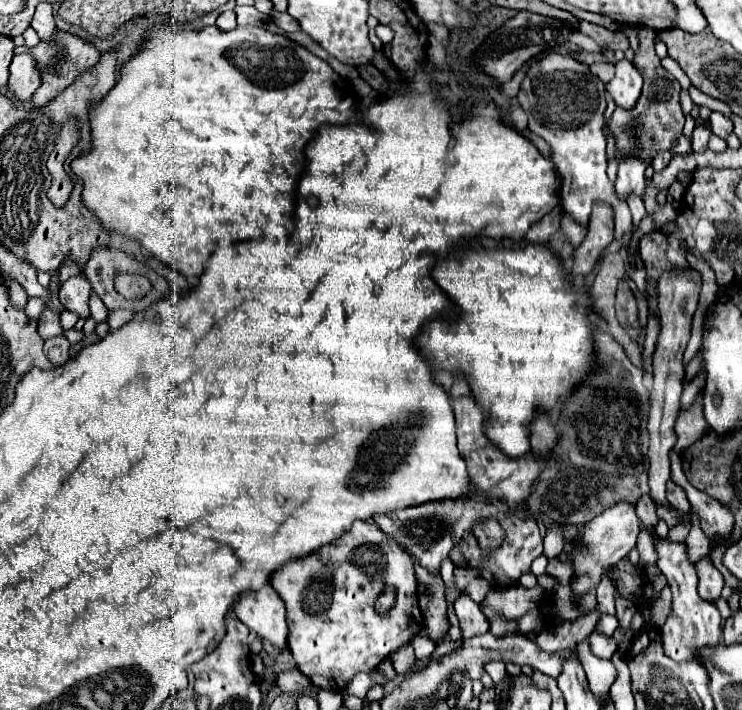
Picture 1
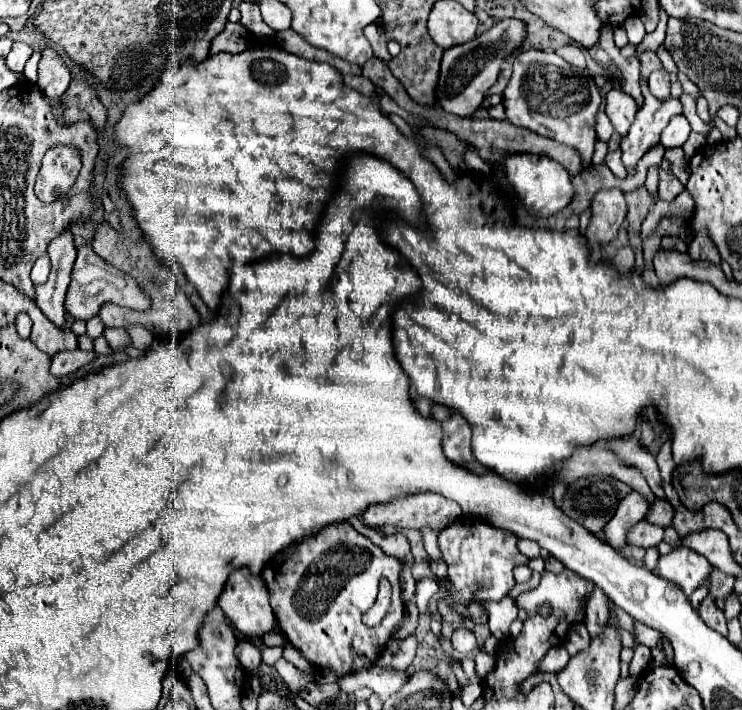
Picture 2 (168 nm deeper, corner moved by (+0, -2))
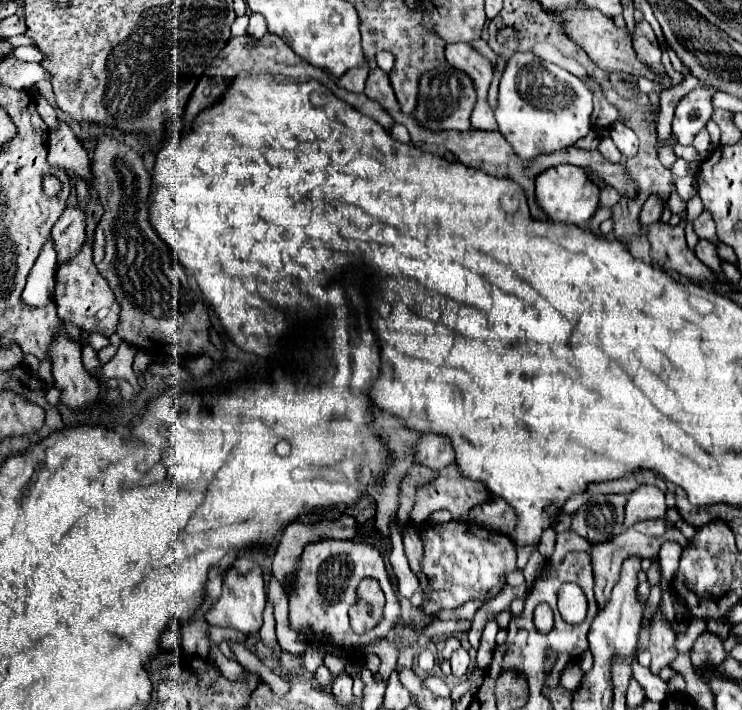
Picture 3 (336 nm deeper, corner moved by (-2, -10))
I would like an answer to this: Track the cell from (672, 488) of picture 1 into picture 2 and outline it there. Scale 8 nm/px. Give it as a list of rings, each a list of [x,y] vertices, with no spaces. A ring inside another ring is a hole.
[[[662,498],[662,500],[656,500],[654,506],[650,508],[648,516],[646,516],[648,522],[652,524],[658,524],[658,526],[670,526],[672,520],[674,520],[674,506],[670,506],[668,498]]]

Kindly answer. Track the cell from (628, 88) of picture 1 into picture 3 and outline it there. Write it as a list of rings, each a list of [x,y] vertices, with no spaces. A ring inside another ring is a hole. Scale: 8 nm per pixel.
[[[616,122],[610,128],[610,138],[614,140],[616,148],[622,152],[624,158],[632,158],[638,154],[638,136],[634,134],[632,128],[628,128],[622,122]]]

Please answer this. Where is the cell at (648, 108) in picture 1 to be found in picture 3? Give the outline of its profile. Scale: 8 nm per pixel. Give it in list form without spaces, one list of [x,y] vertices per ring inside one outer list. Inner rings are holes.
[[[636,20],[636,28],[632,34],[632,42],[634,42],[634,50],[640,56],[640,60],[644,64],[648,64],[652,70],[666,74],[660,58],[662,58],[662,50],[658,44],[658,38],[654,34],[654,30],[650,28],[650,24],[646,20]]]

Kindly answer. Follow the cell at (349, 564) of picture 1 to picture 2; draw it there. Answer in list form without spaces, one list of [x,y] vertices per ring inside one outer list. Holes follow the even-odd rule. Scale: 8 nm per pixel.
[[[348,522],[332,524],[274,556],[262,570],[262,580],[270,590],[270,606],[286,640],[320,670],[332,670],[346,676],[372,668],[384,652],[394,628],[404,620],[406,606],[402,600],[400,572],[404,564],[388,556],[380,546],[354,530]],[[386,576],[392,582],[392,604],[386,618],[374,628],[364,626],[362,616],[374,606],[378,580]]]

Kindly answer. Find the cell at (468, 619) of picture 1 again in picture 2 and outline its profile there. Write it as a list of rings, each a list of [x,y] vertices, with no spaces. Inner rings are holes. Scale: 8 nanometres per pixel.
[[[464,626],[456,628],[456,630],[454,630],[454,634],[452,634],[452,646],[454,646],[458,652],[466,654],[466,652],[470,652],[470,650],[478,648],[478,640],[476,640],[476,634],[474,634],[472,630],[464,628]]]

